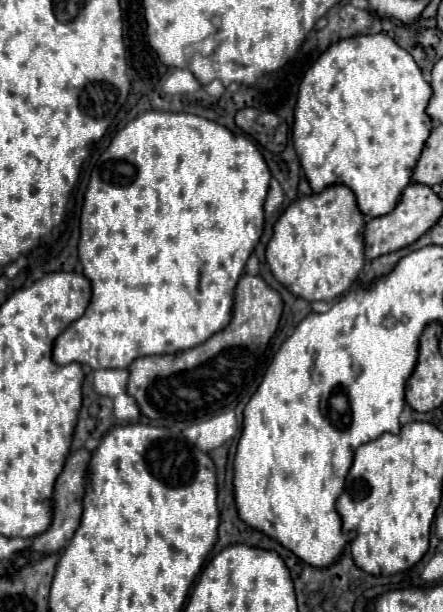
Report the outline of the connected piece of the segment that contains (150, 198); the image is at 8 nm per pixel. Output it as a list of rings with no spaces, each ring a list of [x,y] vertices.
[[[147,111],[127,123],[111,141],[109,149],[101,153],[99,169],[93,169],[89,187],[85,193],[85,203],[81,211],[81,239],[79,239],[79,261],[83,265],[85,277],[91,281],[93,297],[81,319],[71,323],[55,341],[53,361],[59,365],[69,365],[73,361],[85,363],[91,369],[127,369],[135,359],[150,355],[173,354],[183,349],[191,349],[207,341],[213,333],[221,331],[231,321],[233,303],[235,303],[235,287],[239,277],[243,275],[245,263],[253,253],[261,233],[263,233],[263,203],[267,197],[271,173],[259,148],[253,140],[244,134],[231,133],[227,127],[217,125],[215,121],[203,119],[191,113],[167,113],[167,111]]]

